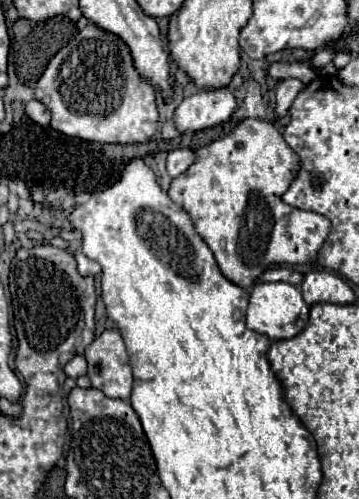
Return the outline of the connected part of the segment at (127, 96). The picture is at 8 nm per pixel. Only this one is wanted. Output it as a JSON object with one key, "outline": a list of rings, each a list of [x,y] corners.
{"outline":[[[89,23],[47,65],[35,99],[51,113],[51,127],[67,137],[101,143],[147,143],[157,129],[155,91],[135,71],[127,45]]]}

